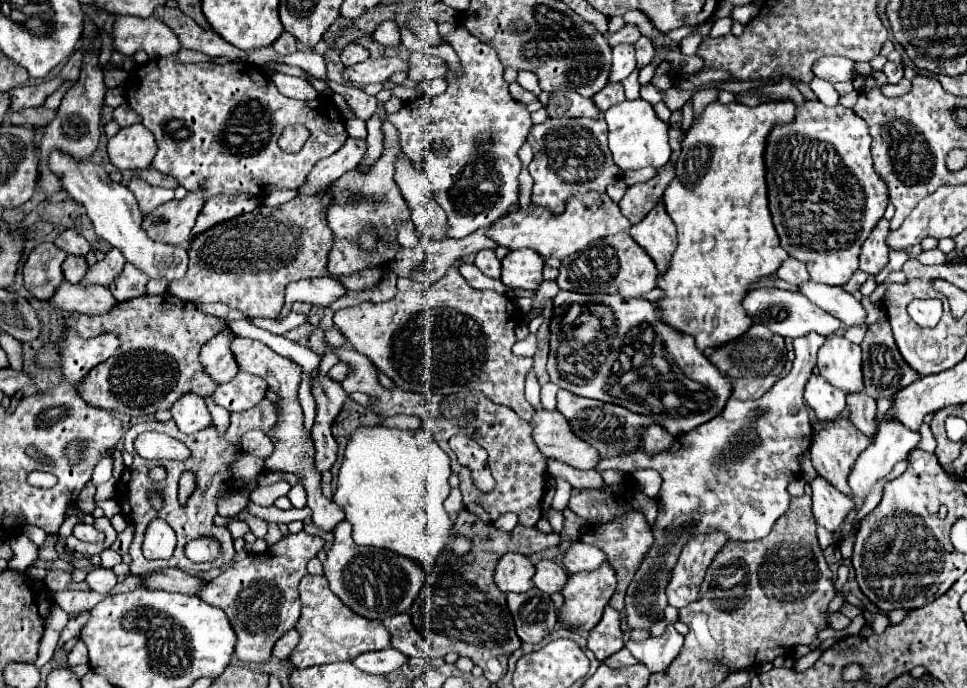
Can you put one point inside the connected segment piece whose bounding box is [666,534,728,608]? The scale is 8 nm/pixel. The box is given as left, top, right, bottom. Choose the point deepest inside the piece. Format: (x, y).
(687, 576)

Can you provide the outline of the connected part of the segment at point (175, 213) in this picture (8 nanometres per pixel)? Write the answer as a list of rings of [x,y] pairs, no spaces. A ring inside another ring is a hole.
[[[192,190],[182,200],[170,200],[158,206],[142,226],[152,240],[168,244],[184,244],[196,224],[196,218],[206,202],[206,190]]]

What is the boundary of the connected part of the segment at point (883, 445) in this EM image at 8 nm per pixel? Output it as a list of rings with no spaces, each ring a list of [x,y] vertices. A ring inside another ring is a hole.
[[[882,422],[876,440],[864,450],[864,454],[858,456],[858,460],[852,466],[850,476],[848,476],[848,484],[850,484],[850,490],[852,490],[850,500],[854,502],[854,508],[860,508],[866,502],[866,498],[872,492],[872,488],[876,486],[876,482],[880,482],[884,476],[888,476],[892,472],[892,468],[896,466],[896,462],[904,460],[906,454],[918,442],[920,442],[920,432],[912,432],[906,426],[900,426],[898,422]]]

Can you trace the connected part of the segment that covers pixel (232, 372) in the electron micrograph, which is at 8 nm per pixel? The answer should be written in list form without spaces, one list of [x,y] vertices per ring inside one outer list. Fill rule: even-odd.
[[[226,328],[220,334],[216,334],[212,340],[208,340],[202,350],[204,370],[208,370],[208,374],[212,374],[212,378],[216,378],[218,384],[232,380],[240,370],[234,354],[230,350],[232,340],[234,340],[234,332],[230,328]]]

